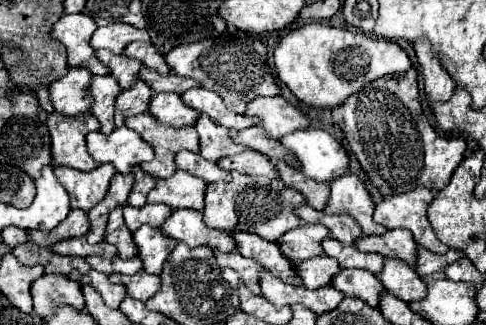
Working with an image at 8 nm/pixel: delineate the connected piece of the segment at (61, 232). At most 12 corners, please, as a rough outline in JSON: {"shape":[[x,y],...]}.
{"shape":[[73,209],[57,229],[43,235],[43,245],[87,235],[87,213]]}

